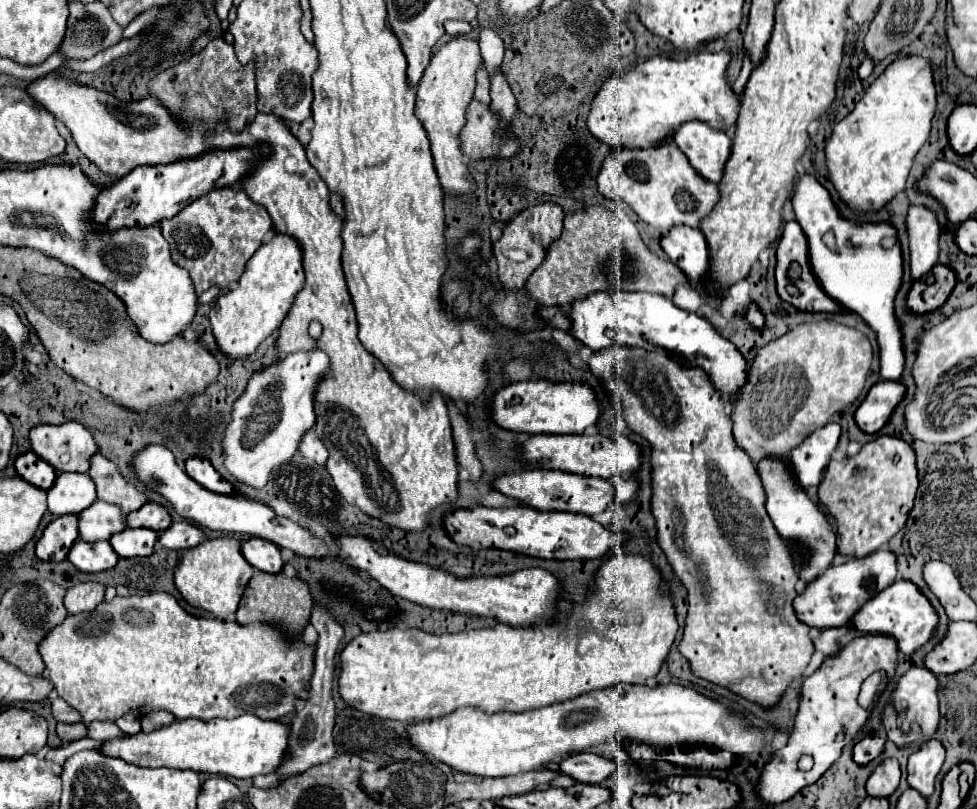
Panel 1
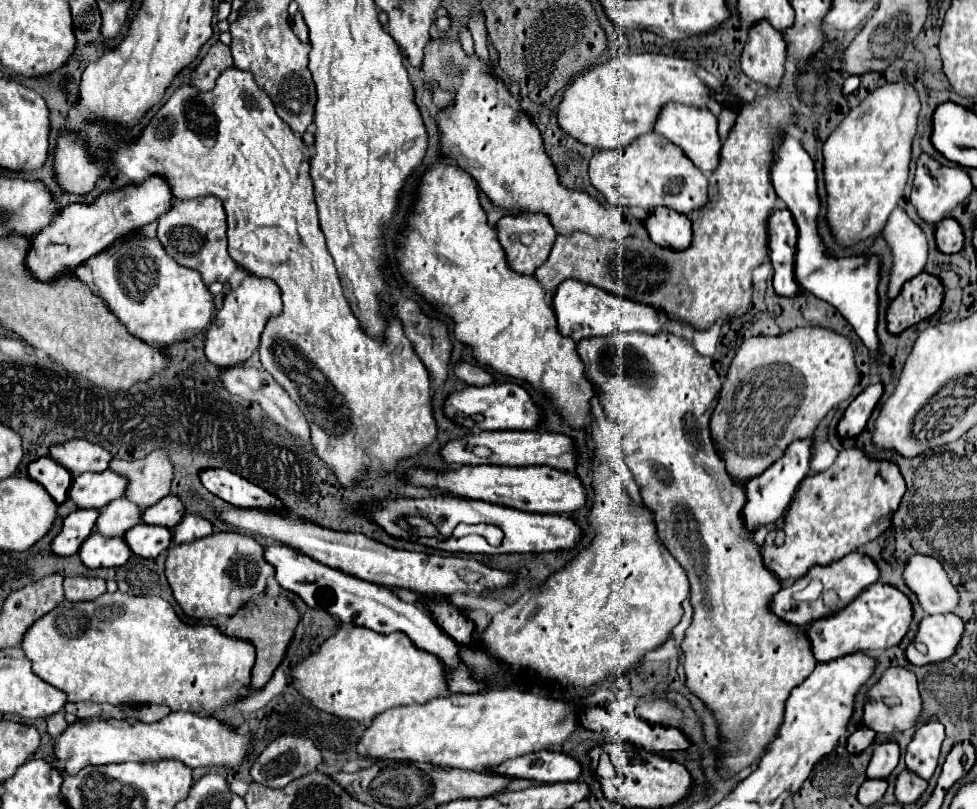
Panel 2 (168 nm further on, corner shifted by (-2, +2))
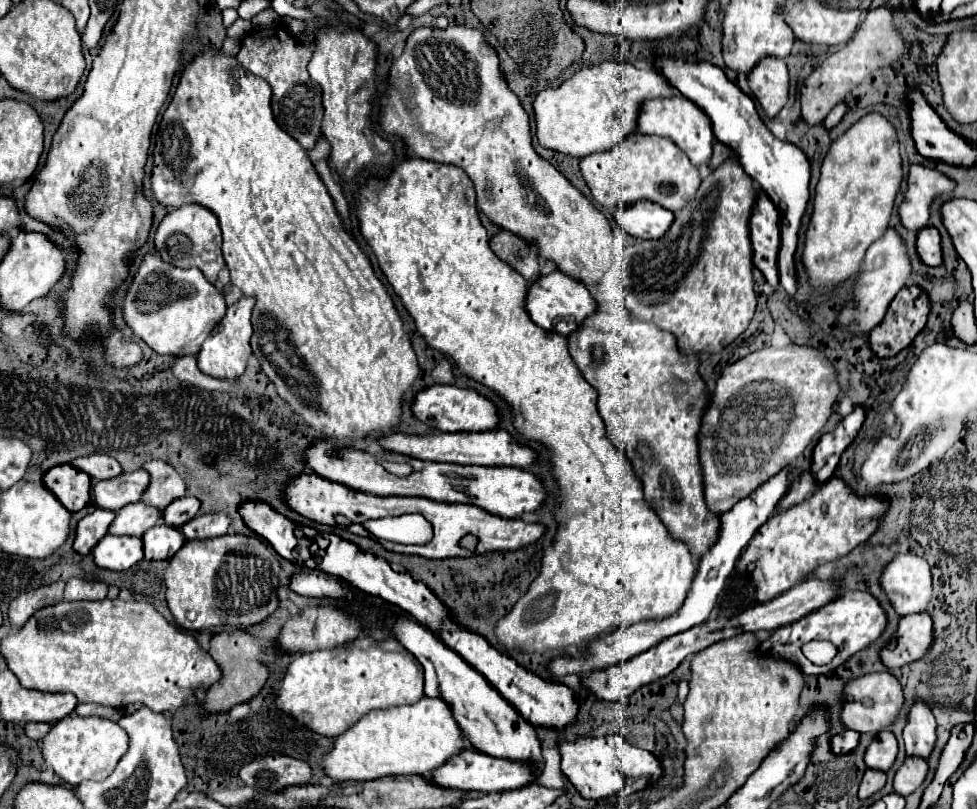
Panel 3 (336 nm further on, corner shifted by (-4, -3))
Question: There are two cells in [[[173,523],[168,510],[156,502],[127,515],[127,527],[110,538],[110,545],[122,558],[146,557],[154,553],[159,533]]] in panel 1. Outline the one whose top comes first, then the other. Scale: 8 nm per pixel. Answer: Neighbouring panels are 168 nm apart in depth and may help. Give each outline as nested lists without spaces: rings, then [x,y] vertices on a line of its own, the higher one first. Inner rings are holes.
[[[147,502],[145,506],[127,515],[127,527],[155,530],[158,533],[173,523],[168,510],[156,502]]]
[[[126,527],[112,535],[110,545],[122,558],[146,557],[154,553],[158,538],[155,530]]]

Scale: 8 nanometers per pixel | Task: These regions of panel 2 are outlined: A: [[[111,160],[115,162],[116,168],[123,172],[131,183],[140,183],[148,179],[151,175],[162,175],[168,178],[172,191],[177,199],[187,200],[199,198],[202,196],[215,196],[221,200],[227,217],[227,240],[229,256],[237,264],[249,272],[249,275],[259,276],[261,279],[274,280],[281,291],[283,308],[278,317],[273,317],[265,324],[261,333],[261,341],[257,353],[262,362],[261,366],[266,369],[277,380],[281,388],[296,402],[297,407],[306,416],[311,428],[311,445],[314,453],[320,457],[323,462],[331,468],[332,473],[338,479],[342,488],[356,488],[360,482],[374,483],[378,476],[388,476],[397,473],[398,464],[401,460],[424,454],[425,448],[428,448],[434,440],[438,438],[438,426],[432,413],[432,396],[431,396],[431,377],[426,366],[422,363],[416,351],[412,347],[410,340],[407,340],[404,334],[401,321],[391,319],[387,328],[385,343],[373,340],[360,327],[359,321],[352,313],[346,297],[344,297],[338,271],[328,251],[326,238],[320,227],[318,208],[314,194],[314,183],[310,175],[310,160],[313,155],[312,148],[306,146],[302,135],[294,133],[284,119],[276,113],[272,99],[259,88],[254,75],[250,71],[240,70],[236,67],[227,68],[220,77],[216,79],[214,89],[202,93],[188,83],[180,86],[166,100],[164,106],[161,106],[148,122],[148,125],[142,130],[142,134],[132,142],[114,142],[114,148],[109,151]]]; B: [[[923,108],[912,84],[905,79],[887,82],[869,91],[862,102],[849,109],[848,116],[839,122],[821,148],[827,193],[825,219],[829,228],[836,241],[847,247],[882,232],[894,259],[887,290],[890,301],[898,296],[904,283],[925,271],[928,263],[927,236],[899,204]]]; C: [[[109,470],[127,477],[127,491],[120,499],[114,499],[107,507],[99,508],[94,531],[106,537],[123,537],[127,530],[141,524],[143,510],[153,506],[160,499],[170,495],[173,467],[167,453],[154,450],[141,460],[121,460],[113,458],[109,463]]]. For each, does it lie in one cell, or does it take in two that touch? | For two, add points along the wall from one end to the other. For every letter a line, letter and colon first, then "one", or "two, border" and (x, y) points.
A: one
B: two, border (899, 206), (889, 214), (882, 231)
C: two, border (123, 496), (130, 499), (142, 511)

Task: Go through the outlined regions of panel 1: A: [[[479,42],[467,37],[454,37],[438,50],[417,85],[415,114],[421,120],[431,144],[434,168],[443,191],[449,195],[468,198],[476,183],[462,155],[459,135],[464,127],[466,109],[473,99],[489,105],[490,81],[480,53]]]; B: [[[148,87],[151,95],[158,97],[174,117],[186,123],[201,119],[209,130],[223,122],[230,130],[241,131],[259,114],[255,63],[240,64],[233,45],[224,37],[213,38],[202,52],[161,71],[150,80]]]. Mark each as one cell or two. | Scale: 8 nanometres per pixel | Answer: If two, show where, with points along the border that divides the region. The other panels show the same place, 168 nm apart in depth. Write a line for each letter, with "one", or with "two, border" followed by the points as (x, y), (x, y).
A: two, border (482, 60), (476, 69), (474, 98)
B: one

